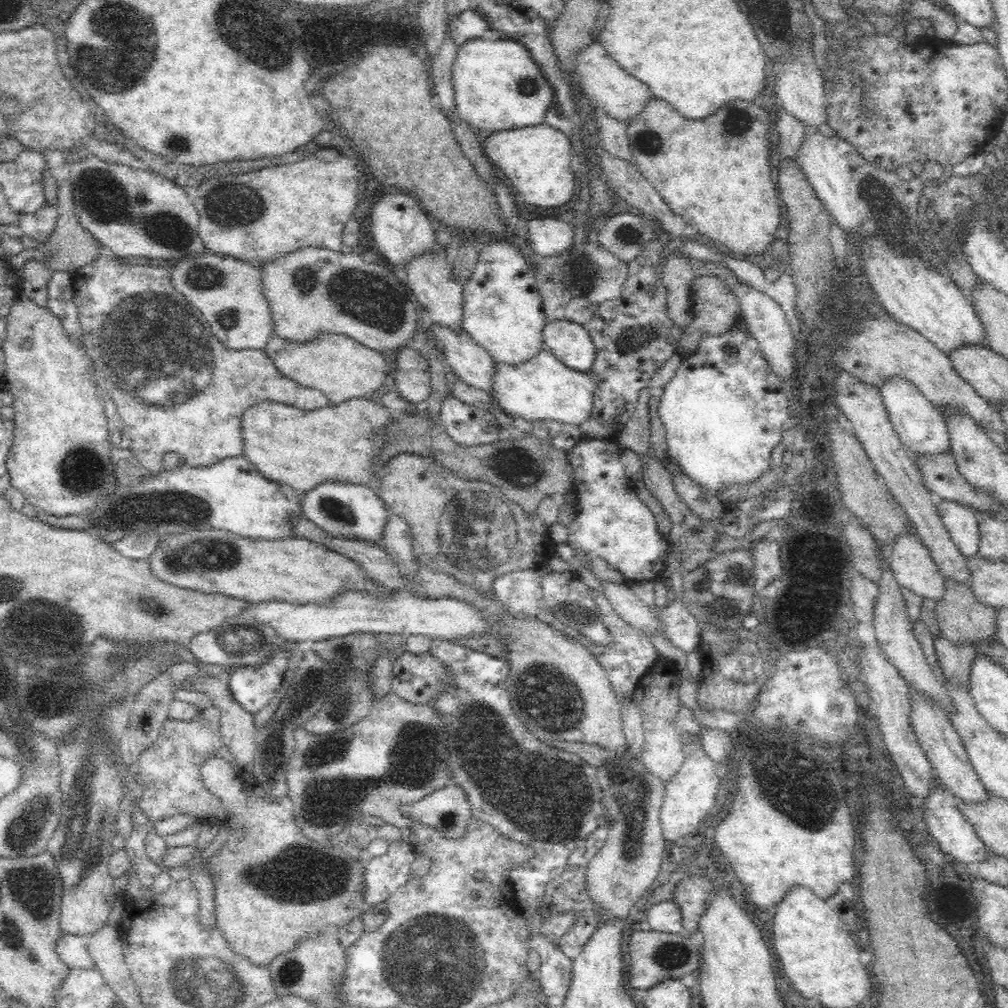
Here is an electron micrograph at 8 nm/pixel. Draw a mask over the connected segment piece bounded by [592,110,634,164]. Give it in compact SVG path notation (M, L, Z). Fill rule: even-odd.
M596 110L592 114L594 122L596 122L596 132L600 134L602 138L602 146L616 158L620 160L626 160L628 164L634 164L634 158L632 158L632 150L630 150L630 144L628 144L628 134L626 134L626 124L622 124L620 120L608 116L606 112L602 110Z

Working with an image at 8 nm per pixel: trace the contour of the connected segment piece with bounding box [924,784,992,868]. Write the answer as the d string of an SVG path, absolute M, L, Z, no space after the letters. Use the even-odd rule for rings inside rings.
M936 786L928 798L924 798L924 810L926 810L926 824L930 828L930 832L938 838L940 846L944 852L948 852L948 856L954 856L954 860L958 860L960 864L968 864L968 866L976 866L978 862L984 862L988 858L988 852L992 852L978 836L978 832L974 830L974 826L966 820L966 816L960 812L960 808L956 806L956 796L944 788L944 786Z

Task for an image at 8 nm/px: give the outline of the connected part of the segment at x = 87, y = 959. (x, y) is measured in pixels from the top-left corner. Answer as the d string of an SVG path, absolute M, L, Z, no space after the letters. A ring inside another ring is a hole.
M62 932L62 938L56 944L56 954L62 958L62 962L70 968L70 970L98 970L90 948L86 944L86 938L82 936L70 936Z

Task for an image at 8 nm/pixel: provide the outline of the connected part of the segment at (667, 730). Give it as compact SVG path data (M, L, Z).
M662 656L662 658L656 658L656 662L648 668L648 672L640 678L640 682L636 684L636 690L632 692L634 700L640 704L642 718L644 718L644 746L642 746L640 760L664 784L668 784L676 776L682 762L686 760L686 754L682 750L684 734L680 734L670 724L674 714L678 712L678 706L682 704L680 698L678 698L680 696L678 686L680 686L680 678L678 678L678 670L676 670L674 662L670 662L668 658Z

